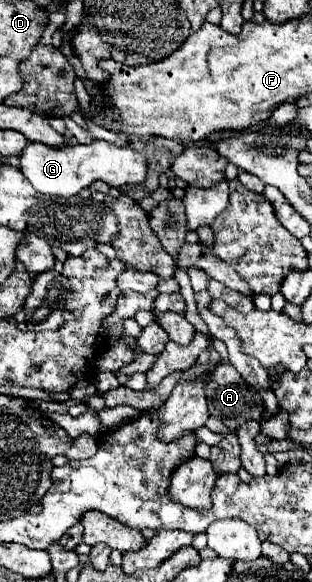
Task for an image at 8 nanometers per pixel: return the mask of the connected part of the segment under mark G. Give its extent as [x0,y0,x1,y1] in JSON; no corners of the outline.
[19,141,147,197]

